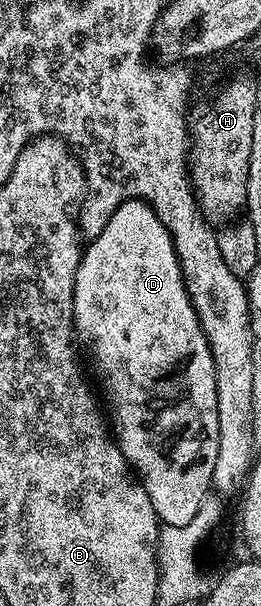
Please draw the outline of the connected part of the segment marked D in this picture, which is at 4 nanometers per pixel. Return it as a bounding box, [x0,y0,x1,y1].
[74,199,218,526]

